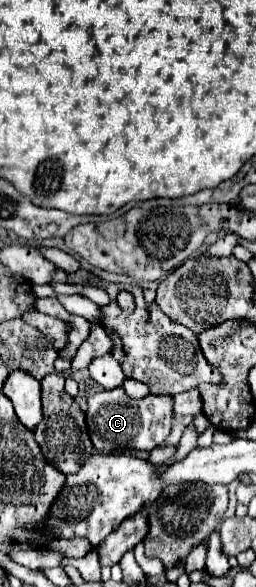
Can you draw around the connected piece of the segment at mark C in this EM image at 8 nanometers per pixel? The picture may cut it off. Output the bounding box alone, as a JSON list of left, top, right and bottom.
[88,388,174,452]

